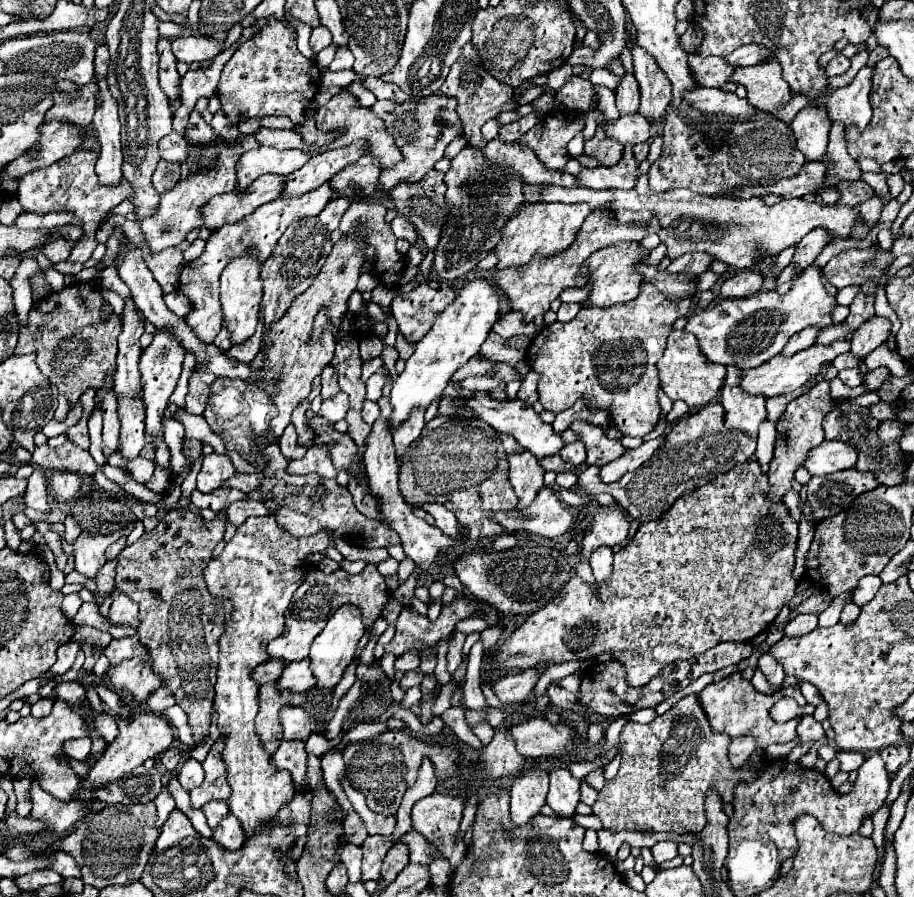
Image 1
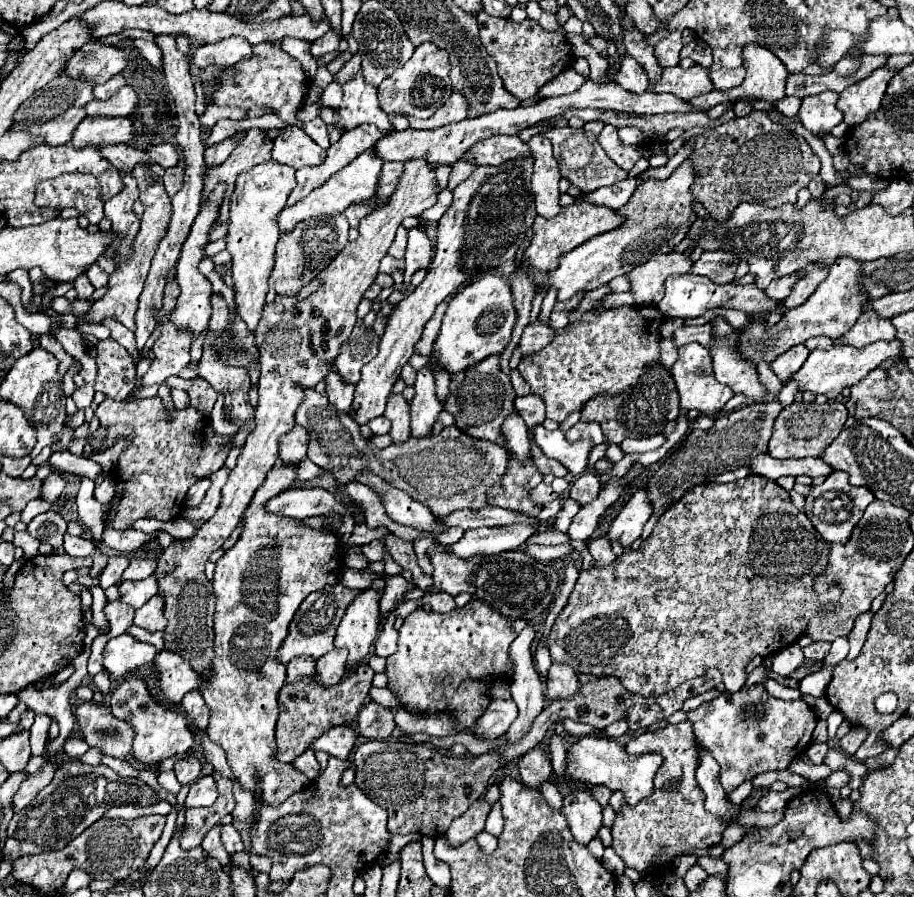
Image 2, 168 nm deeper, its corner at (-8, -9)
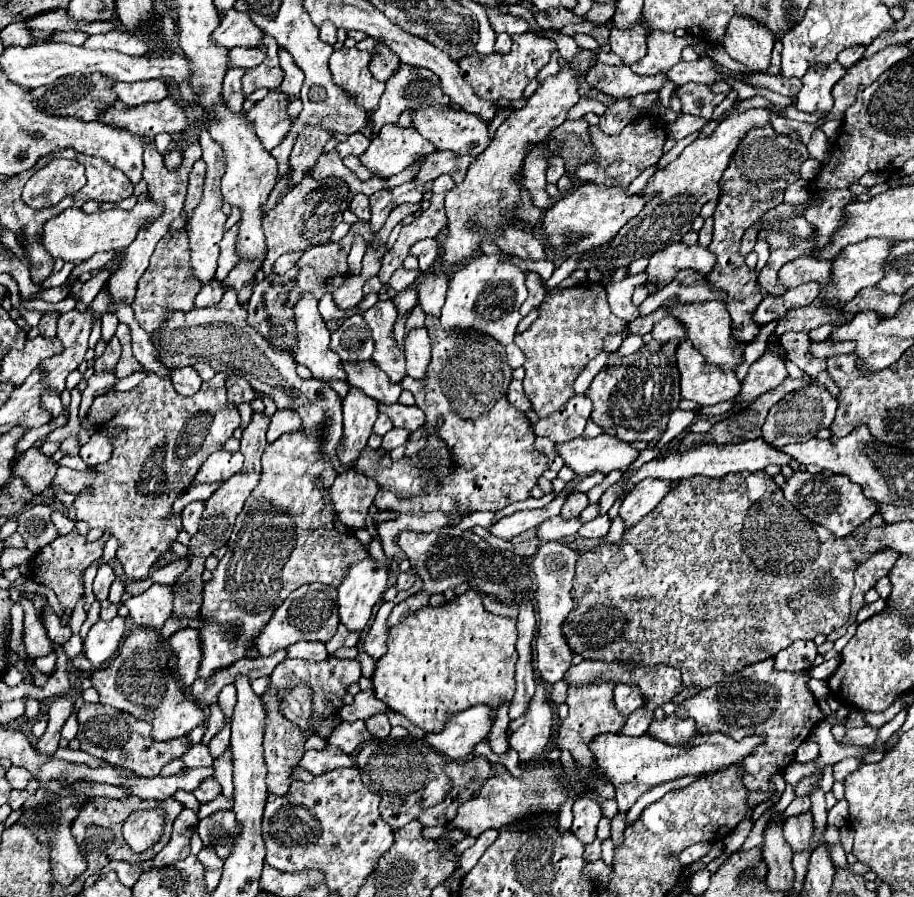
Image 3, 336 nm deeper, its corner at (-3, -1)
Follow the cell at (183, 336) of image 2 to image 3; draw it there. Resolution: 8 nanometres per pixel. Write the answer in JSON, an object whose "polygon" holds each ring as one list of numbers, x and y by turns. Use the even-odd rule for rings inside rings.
{"polygon":[[171,230,159,240,159,244,151,256,149,268,145,270,145,274,141,276,141,280,137,284,137,294,135,294,131,308,135,310,135,318,141,324,141,328,147,334,153,334,161,328,161,324,165,324,169,314,191,312,199,290,201,290,201,284,193,276,191,266,189,266,187,234,185,234,185,230]]}

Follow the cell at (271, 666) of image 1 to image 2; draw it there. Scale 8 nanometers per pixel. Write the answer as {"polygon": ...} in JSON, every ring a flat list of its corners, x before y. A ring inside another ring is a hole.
{"polygon":[[298,656,286,664,288,680,298,680,298,676,314,676,316,660,312,656]]}

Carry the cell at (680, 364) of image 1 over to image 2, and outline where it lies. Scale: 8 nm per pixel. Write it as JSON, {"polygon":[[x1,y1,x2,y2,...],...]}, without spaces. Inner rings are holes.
{"polygon":[[688,344,686,348,680,348,678,354,680,356,678,356,676,364,672,366,672,376,674,376,674,382,678,384,682,410,692,410,694,408,694,410,698,410,702,414,708,414,708,416,718,414,722,410,722,406,734,396,734,392,730,388,726,388,726,384,720,384,714,378,714,372,710,368,710,354,700,344]]}

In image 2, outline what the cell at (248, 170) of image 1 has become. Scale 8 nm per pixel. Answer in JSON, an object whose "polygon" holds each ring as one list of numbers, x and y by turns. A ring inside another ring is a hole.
{"polygon":[[276,160,240,172,234,192,230,196,230,228,226,236,226,250,232,254,232,276,236,284,236,304,240,318,248,324,250,332,258,326,264,300,268,294,268,276,274,266,274,246,278,242,278,214,286,206,290,190,296,186,294,168,286,168]]}

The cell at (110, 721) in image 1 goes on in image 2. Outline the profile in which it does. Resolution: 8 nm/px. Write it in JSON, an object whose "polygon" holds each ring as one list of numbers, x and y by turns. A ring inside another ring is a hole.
{"polygon":[[82,702,76,710,78,726,84,734,84,740,90,748,98,748,102,754,128,762,136,770,158,772,158,764,142,764,132,756,134,730,124,720,118,720,110,714,106,706,94,702]]}

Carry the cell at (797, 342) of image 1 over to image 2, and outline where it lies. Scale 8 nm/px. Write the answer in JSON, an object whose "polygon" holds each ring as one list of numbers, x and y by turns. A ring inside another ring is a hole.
{"polygon":[[804,344,802,346,794,346,794,348,790,348,790,352,784,352,782,356,778,356,774,360,774,364,770,362,770,368,778,376,778,380,782,384,786,384,798,372,798,368,806,362,806,356,808,356,808,350,806,350]]}

